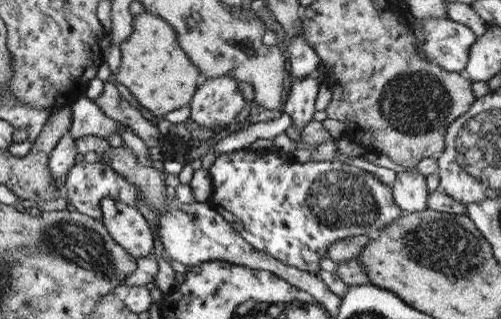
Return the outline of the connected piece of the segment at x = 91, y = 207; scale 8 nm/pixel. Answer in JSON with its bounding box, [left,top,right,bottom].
[65,161,155,219]

